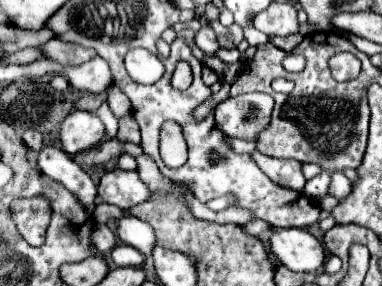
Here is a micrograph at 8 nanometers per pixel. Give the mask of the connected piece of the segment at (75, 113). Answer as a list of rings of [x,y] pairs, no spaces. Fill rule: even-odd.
[[[72,110],[60,128],[60,140],[64,152],[78,154],[88,148],[94,148],[104,138],[104,124],[94,112],[86,110]]]

